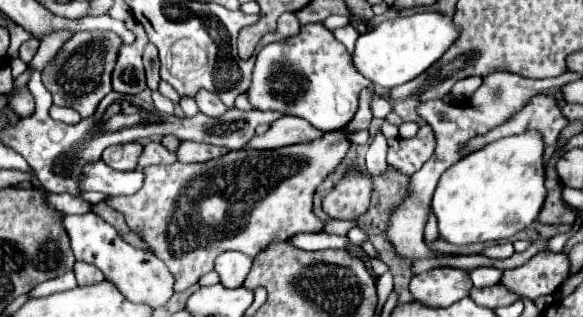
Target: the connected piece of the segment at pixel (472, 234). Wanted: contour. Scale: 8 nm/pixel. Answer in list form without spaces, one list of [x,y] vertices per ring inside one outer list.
[[[524,133],[488,143],[446,169],[432,199],[440,237],[452,245],[486,243],[508,239],[534,223],[546,197],[542,153],[542,137]]]

